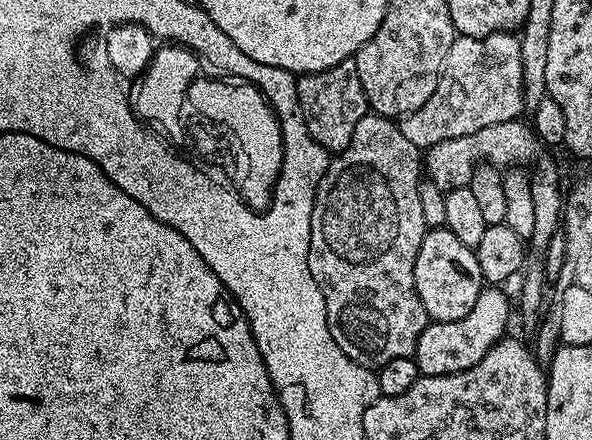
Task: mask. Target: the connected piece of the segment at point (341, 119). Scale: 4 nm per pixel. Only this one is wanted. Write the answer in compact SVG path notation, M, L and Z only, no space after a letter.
M340 64L335 69L301 74L296 84L298 105L306 121L306 130L316 143L320 143L331 154L341 153L344 147L348 147L356 123L360 123L360 119L368 112L364 91L358 87L357 73Z

